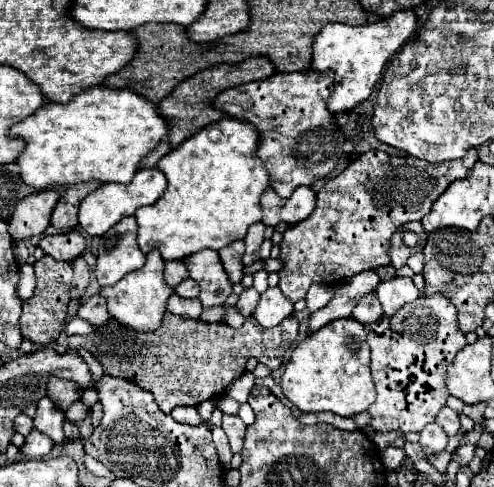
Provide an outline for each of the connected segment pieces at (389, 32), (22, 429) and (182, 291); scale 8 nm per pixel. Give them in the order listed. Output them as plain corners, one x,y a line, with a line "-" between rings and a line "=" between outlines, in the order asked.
412,9
396,11
392,17
384,17
372,25
340,25
328,23
322,27
312,45
312,69
314,71
334,71
334,93
328,99
328,111
350,111
360,101
368,99
374,85
380,81
386,63
400,47
408,41
410,35
418,29
418,19
=
20,413
16,419
14,419
14,429
20,433
20,435
28,435
32,429
34,429
34,423
32,423
32,419
28,417
28,415
24,415
24,413
=
186,279
184,283
180,283
176,289
174,289
180,297
198,297
198,287
194,283
194,279

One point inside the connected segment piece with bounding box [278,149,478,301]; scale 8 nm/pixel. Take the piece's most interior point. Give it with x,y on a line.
357,212

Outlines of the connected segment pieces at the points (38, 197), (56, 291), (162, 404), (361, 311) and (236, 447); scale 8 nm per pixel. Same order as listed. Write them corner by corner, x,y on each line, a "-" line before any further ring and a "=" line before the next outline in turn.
40,191
20,199
8,221
8,233
12,239
30,239
32,235
44,233
50,225
50,213
56,199
60,199
56,191
=
44,255
40,261
34,263
34,271
36,271
36,289
32,299
24,301
24,311
20,317
20,329
22,329
22,337
38,343
38,345
48,345
52,341
58,339
58,335
64,329
66,323
66,309
70,303
70,283
72,283
72,267
70,263
64,261
56,261
48,255
=
166,313
162,327
152,331
152,335
146,333
146,339
144,333
122,327
116,319
110,319
106,325
96,327
90,335
68,337
68,347
92,353
102,363
104,375
122,377
134,381
146,391
152,391
160,411
170,413
174,407
196,407
202,401
226,393
228,385
244,373
250,357
258,359
272,371
278,369
288,347
298,337
296,331
298,321
294,317
284,319
272,329
264,329
254,317
248,317
240,329
232,329
224,323
180,319
178,315
=
372,293
372,295
366,295
366,297
358,303
358,307
356,307
356,311
352,313
352,317
354,317
356,321
364,323
364,325
374,323
376,319
380,319
380,317
382,317
382,305
380,305
378,297
376,297
374,293
=
224,415
222,417
222,429
228,435
232,451
240,453
242,445
244,445
244,431
246,431
246,425
242,423
242,419
238,415

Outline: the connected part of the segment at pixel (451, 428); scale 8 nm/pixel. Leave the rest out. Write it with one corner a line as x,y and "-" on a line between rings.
442,407
440,415
436,417
436,423
452,437
452,435
456,435
460,431
460,413
452,411
448,407

